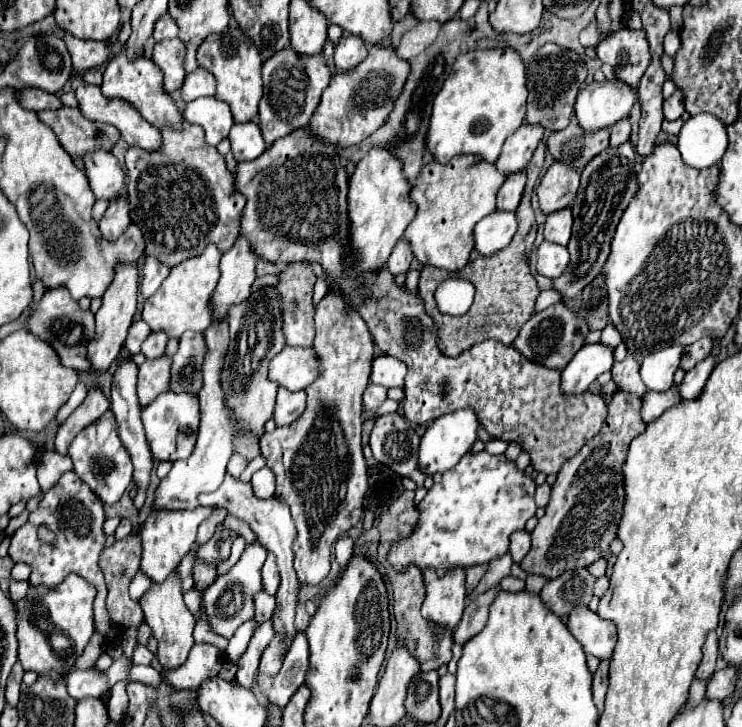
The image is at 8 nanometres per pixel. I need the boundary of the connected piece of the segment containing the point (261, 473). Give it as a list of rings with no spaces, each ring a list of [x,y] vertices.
[[[264,466],[262,470],[258,470],[254,476],[252,476],[252,488],[254,488],[254,496],[260,498],[260,500],[266,500],[266,498],[272,498],[274,496],[274,474],[270,472],[268,466]]]

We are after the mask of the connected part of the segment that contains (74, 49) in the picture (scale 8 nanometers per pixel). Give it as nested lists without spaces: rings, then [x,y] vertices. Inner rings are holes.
[[[64,34],[64,44],[72,56],[72,66],[78,72],[86,72],[104,64],[110,56],[108,42],[94,42],[94,40],[78,40],[72,34]]]

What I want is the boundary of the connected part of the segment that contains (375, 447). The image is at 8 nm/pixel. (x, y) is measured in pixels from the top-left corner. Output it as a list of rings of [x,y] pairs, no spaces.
[[[398,412],[380,416],[370,434],[370,448],[374,458],[394,470],[398,476],[414,480],[420,488],[426,476],[418,468],[418,446],[420,436]]]

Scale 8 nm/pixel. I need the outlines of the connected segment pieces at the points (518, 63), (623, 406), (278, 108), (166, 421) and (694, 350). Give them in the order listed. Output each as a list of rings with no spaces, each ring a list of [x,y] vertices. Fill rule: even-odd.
[[[474,50],[456,58],[452,72],[434,98],[428,150],[442,164],[458,154],[478,154],[488,162],[496,162],[504,140],[524,124],[526,96],[526,66],[516,50]]]
[[[618,390],[608,404],[608,418],[600,434],[584,444],[572,460],[564,462],[552,486],[546,514],[532,532],[532,550],[522,562],[522,568],[528,574],[558,578],[568,570],[588,568],[608,552],[616,538],[616,526],[620,524],[624,508],[624,458],[628,456],[632,438],[646,428],[640,418],[640,406],[642,396],[632,398],[628,392]]]
[[[286,46],[262,64],[262,80],[264,96],[260,100],[260,128],[266,146],[270,146],[274,140],[290,134],[292,130],[308,126],[322,92],[330,86],[330,68],[326,66],[324,54],[304,58],[304,54],[296,56],[296,50]]]
[[[164,392],[150,406],[142,410],[142,422],[146,438],[156,460],[174,462],[178,458],[188,458],[196,444],[198,434],[198,396],[196,394],[176,394]]]
[[[702,338],[702,340],[686,346],[680,368],[684,368],[684,370],[694,368],[694,366],[696,366],[700,360],[704,360],[710,352],[712,352],[712,340],[710,340],[710,338]]]

